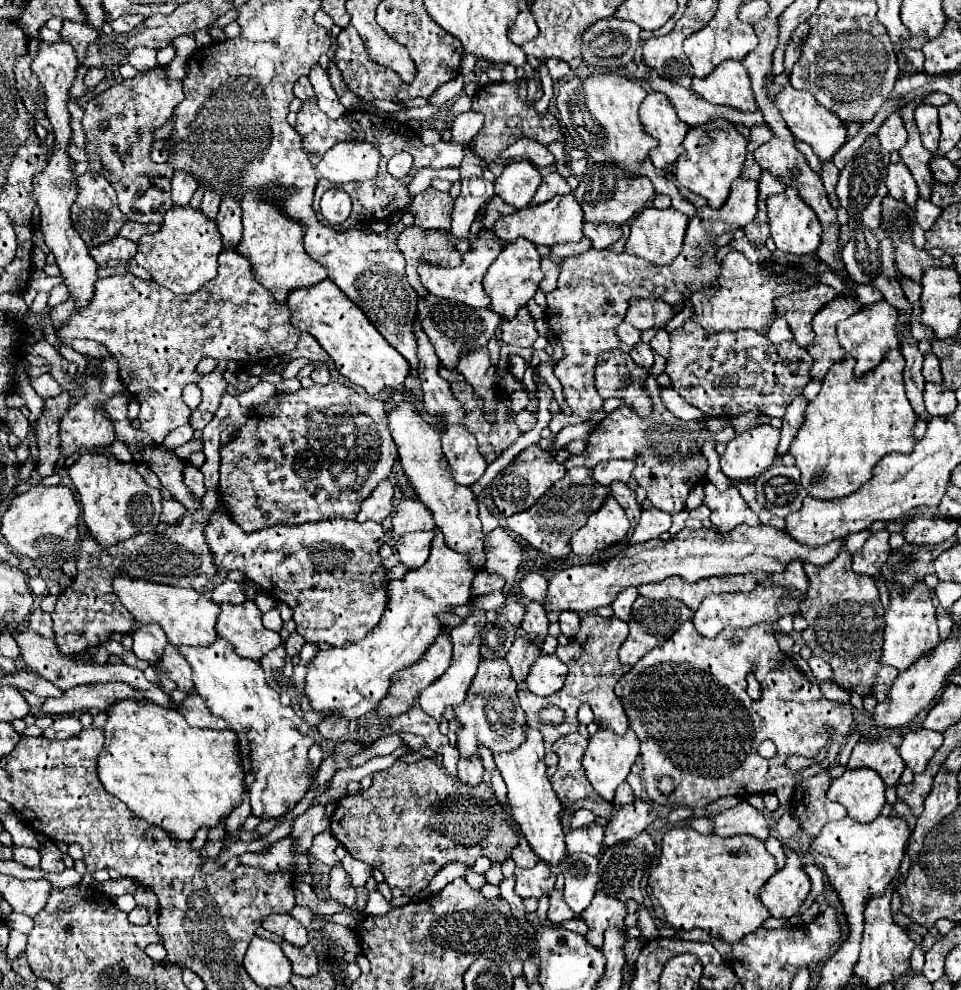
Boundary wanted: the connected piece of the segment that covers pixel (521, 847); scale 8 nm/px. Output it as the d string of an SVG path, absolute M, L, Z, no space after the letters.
M520 836L516 848L512 850L512 860L516 862L518 868L530 868L538 862L538 858L534 858L534 852L530 852L530 846L526 844L524 836Z

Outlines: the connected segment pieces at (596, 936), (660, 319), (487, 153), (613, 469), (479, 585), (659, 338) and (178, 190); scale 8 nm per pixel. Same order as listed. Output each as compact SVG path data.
M596 892L592 904L582 912L582 920L588 926L588 932L584 934L586 942L594 948L602 948L604 932L608 928L624 928L624 916L626 916L624 902L614 900L602 892Z
M634 300L626 312L624 322L644 332L654 326L666 326L676 314L676 308L664 300Z
M520 80L490 82L484 88L480 88L480 92L474 96L474 102L472 102L472 110L484 114L484 126L476 134L476 152L490 163L490 170L496 177L502 174L504 166L501 162L494 161L518 138L528 136L528 138L536 138L542 144L552 144L552 142L566 144L566 136L562 132L558 118L550 112L538 112L534 104L528 104L526 100L520 98L518 90L520 90Z
M604 460L604 462L598 462L598 464L594 466L592 478L594 478L598 484L608 486L608 484L614 482L614 480L628 482L632 470L634 470L634 464L630 464L630 460Z
M478 572L474 582L472 582L472 594L480 596L480 594L490 594L502 590L502 576L494 576L488 572Z
M662 328L656 332L656 336L650 340L650 346L664 358L670 356L670 338L668 338L668 332Z
M174 172L174 178L172 178L172 196L174 196L174 204L186 206L198 186L200 186L198 180L196 180L190 172Z

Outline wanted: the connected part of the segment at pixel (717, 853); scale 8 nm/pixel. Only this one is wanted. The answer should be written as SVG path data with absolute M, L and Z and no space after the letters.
M690 826L674 828L664 834L662 840L662 856L658 866L652 870L648 878L647 890L652 900L658 902L664 914L664 920L676 930L692 930L700 928L714 938L722 938L728 944L738 944L750 932L762 928L762 924L770 918L768 908L760 900L760 888L768 882L770 876L778 872L776 858L766 850L762 840L754 836L716 836L716 834L700 834Z

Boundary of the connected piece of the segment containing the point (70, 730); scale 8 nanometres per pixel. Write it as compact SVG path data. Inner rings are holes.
M58 716L50 728L44 730L44 736L48 740L68 740L72 736L78 736L82 732L82 724L74 716Z

